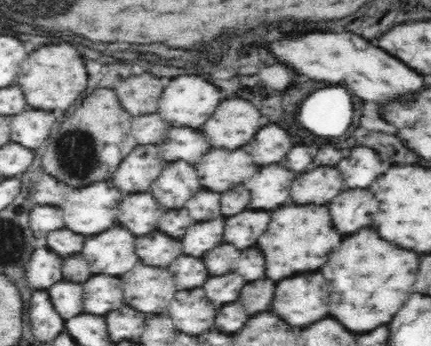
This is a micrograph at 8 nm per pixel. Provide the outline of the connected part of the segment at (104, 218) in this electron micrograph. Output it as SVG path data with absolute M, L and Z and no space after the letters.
M108 182L70 188L62 204L66 226L76 234L98 234L112 228L120 198L120 190Z

